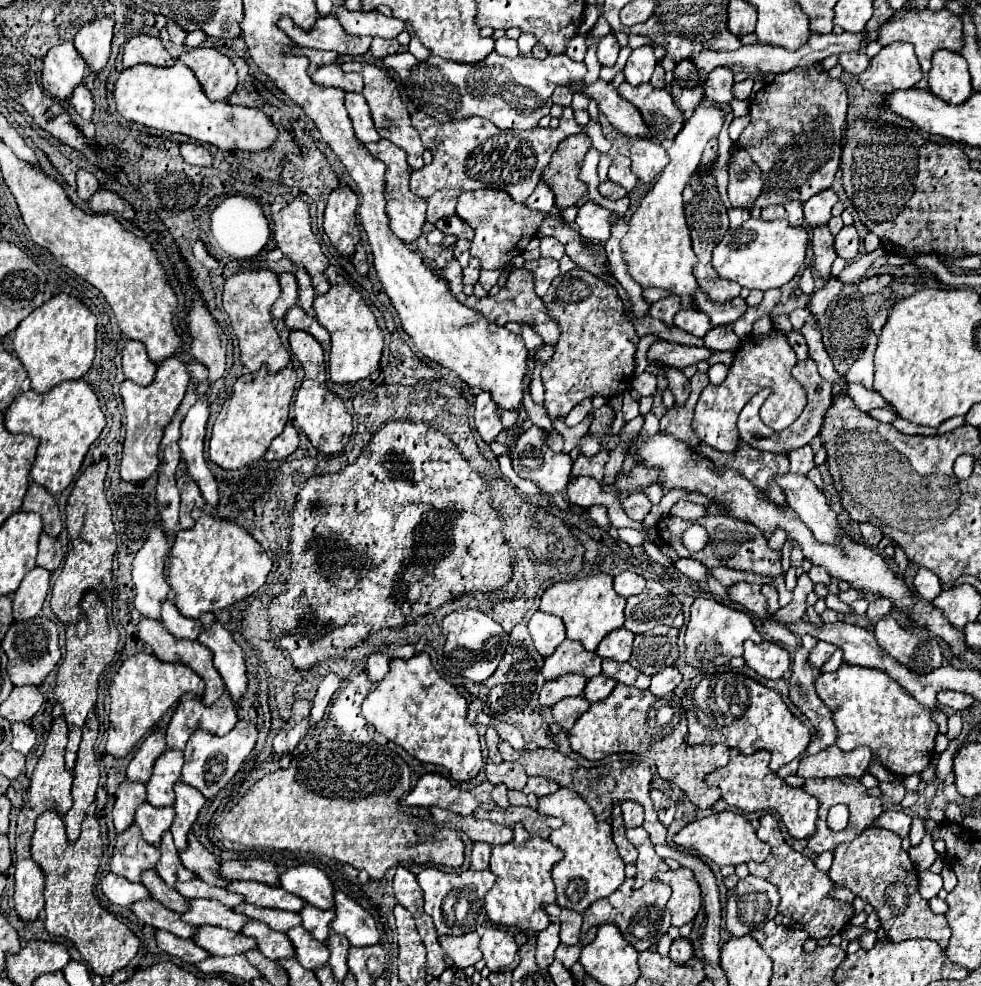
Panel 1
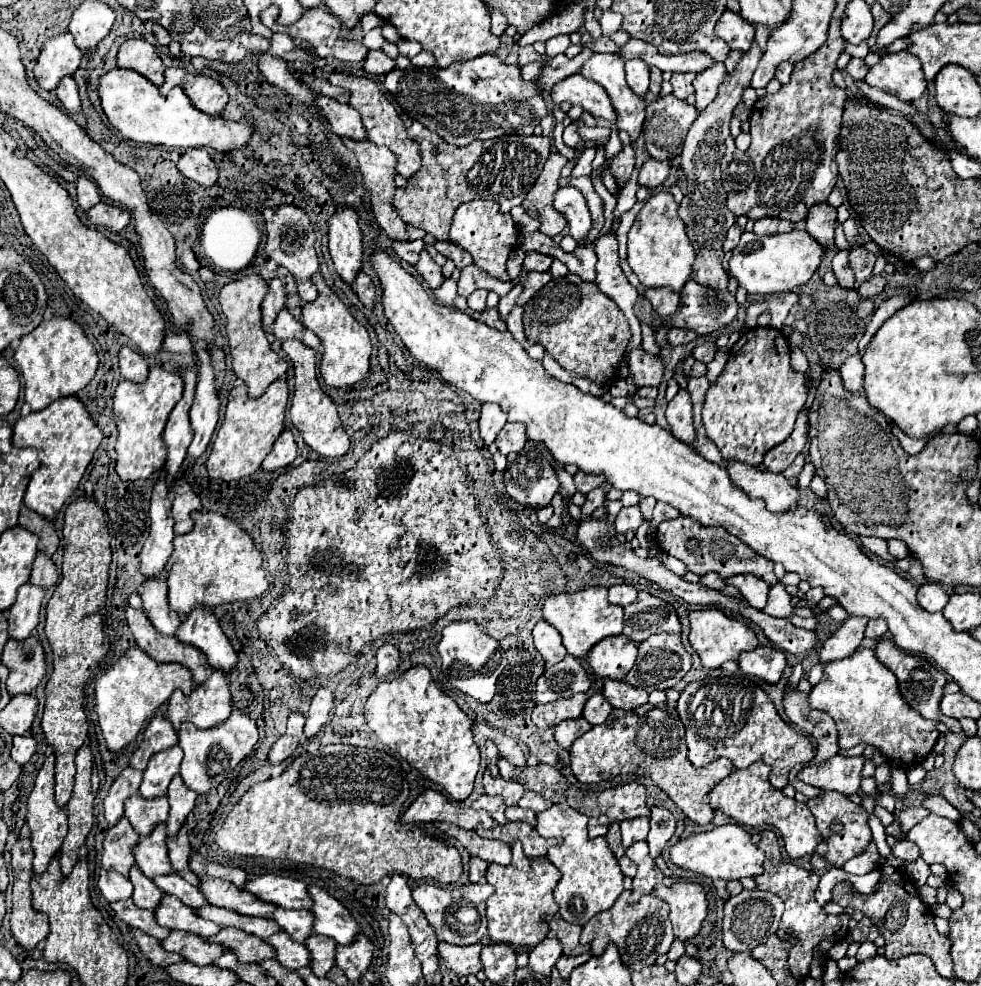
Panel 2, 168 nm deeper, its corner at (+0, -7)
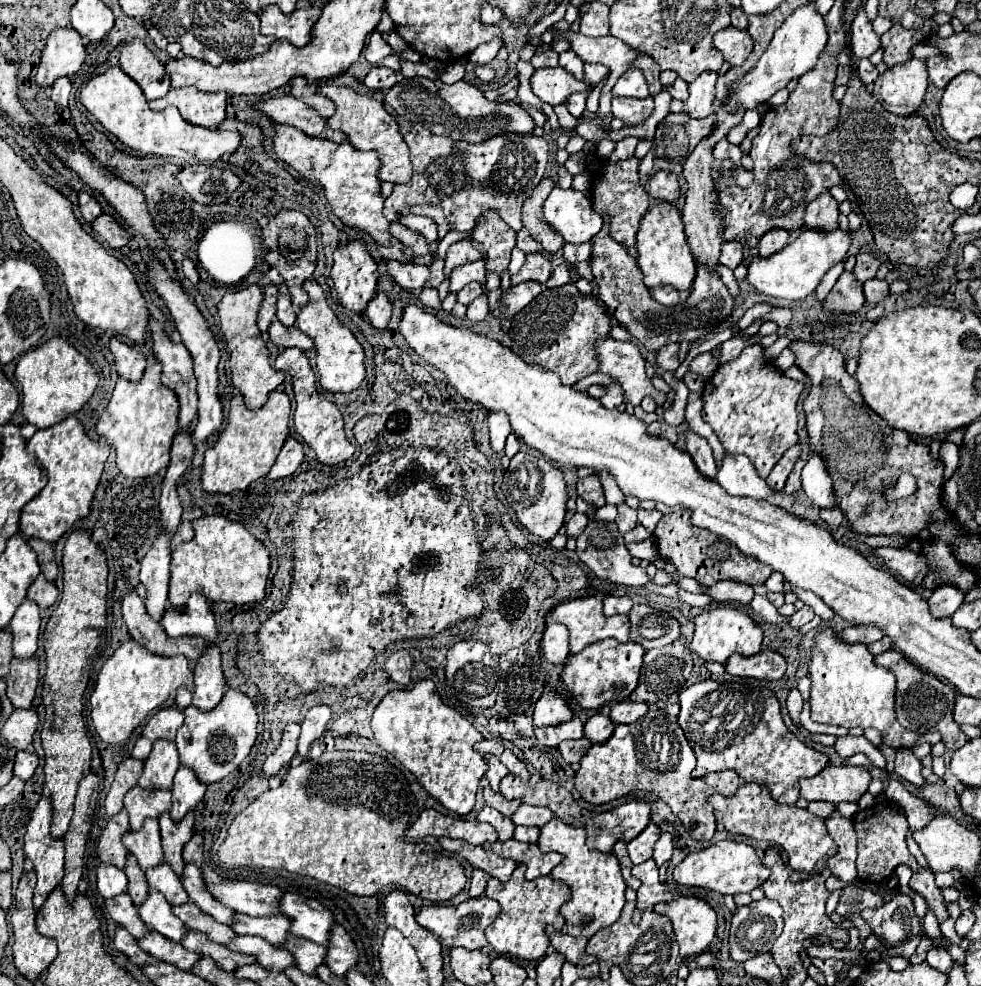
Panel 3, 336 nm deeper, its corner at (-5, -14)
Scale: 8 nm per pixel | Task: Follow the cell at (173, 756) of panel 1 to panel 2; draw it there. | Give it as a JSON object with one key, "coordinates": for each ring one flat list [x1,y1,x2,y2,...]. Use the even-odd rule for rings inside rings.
{"coordinates":[[178,745,168,747,166,751,160,751,158,755,152,755,144,771,140,795,146,799,166,795,172,777,180,771,180,761,182,761,182,749]]}

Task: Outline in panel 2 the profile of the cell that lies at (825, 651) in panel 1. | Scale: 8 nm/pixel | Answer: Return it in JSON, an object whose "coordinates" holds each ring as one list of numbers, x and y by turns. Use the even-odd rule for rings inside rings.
{"coordinates":[[848,617,842,627,830,635,830,639,822,645,820,649,820,661,828,663,832,659,844,659,852,655,862,639,864,639,864,629,866,629,868,619,862,617]]}

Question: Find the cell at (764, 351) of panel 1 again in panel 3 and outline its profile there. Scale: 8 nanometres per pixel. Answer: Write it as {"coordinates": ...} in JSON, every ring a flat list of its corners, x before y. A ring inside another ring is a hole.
{"coordinates":[[751,344,741,354,717,368,705,382,703,390,703,420,715,430,725,452,745,454,759,476,767,478,779,458,797,444,797,402,803,392,803,382,787,378,777,370,773,360,763,356,761,344]]}

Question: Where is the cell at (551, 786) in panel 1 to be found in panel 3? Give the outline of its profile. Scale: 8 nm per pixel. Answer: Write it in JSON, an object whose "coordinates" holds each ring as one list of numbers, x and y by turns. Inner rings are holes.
{"coordinates":[[521,804,517,808,517,812,511,816,511,820,515,824,523,824,523,826,543,826,553,818,553,812,547,810,547,806,529,806,529,804]]}

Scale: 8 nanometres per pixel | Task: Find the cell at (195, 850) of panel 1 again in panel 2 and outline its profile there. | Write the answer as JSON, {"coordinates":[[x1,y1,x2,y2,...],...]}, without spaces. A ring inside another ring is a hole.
{"coordinates":[[182,825,182,829,178,831,176,839,166,839,168,845,168,857,170,863,174,867,174,871,178,875,182,875,188,883,198,885,198,877,188,869,188,857,190,857,190,843,188,843,188,835,186,835,186,825]]}

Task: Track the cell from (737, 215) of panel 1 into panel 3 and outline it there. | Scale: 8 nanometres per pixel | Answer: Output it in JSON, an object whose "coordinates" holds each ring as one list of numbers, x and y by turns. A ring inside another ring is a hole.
{"coordinates":[[729,240,723,244,723,250,721,250,721,258,719,262,725,264,727,268,737,268,739,262,743,260,743,244,737,242,737,240]]}

